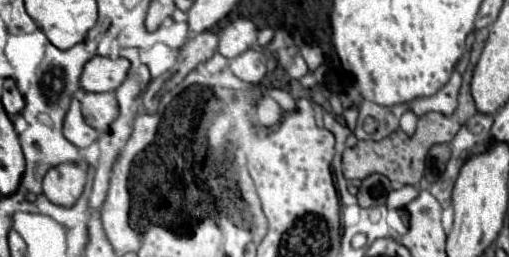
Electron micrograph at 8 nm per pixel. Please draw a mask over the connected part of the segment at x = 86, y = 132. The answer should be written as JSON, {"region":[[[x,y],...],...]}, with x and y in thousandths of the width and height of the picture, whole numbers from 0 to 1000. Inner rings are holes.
{"region":[[[143,377],[139,385],[139,409],[136,409],[136,432],[128,447],[128,471],[124,471],[124,525],[132,549],[139,549],[143,564],[167,580],[175,572],[191,533],[194,533],[194,510],[187,510],[183,494],[175,494],[167,471],[163,471],[163,447],[159,447],[159,416],[155,416],[155,393]]]}

